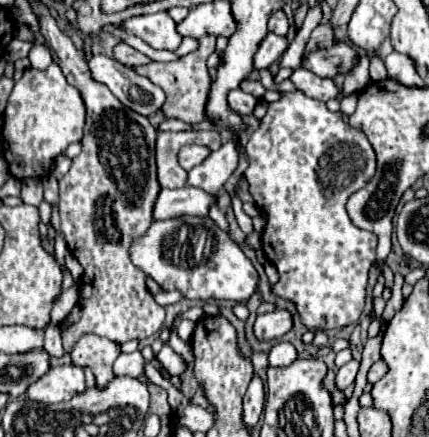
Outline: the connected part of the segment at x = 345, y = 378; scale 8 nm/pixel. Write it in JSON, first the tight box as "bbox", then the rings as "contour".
{"bbox":[336,359,358,391],"contour":[[[352,359],[350,363],[346,363],[344,367],[340,367],[340,369],[336,371],[336,387],[338,387],[340,391],[344,391],[348,385],[354,383],[356,373],[358,373],[358,361]]]}

